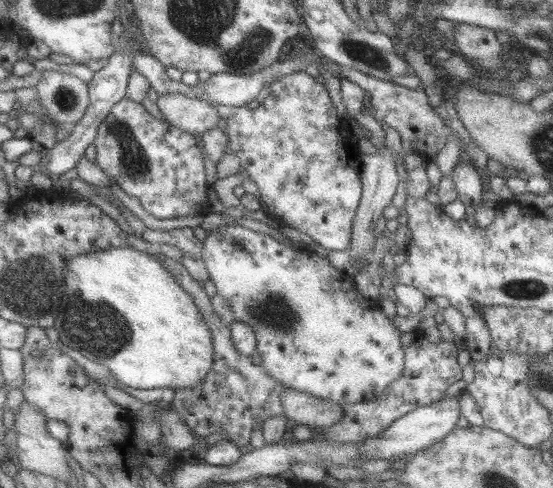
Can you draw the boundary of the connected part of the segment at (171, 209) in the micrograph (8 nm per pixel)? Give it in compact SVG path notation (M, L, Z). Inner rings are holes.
M124 98L103 121L94 144L98 164L113 177L121 190L137 198L151 216L164 220L204 214L210 183L207 181L204 149L202 144L197 143L195 135L174 127L163 118L153 117L142 103Z

